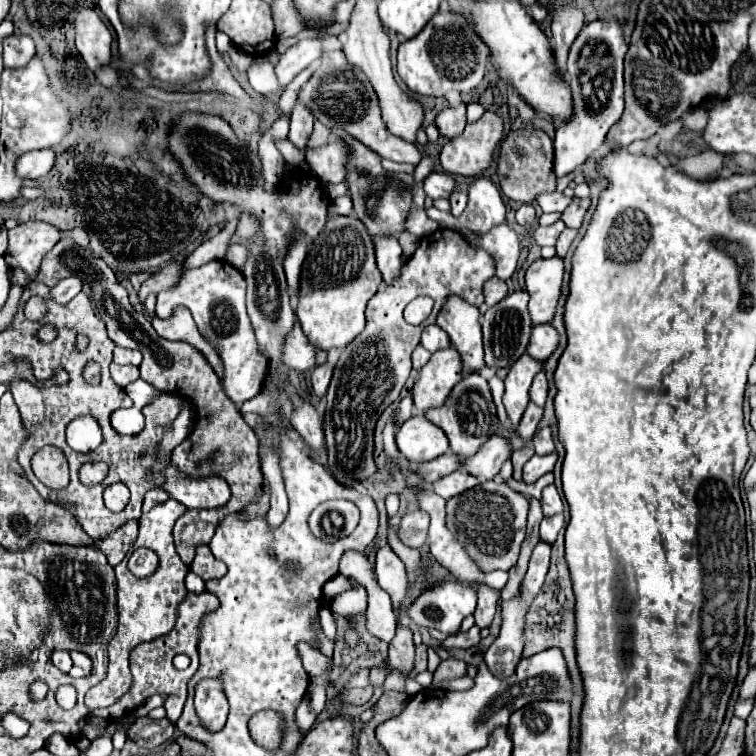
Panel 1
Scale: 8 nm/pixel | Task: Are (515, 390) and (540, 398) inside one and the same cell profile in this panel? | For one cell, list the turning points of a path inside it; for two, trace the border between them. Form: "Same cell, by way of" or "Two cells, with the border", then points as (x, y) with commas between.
Two cells, with the border (531, 401), (529, 391), (534, 376), (536, 376), (538, 372), (541, 372), (544, 369)

